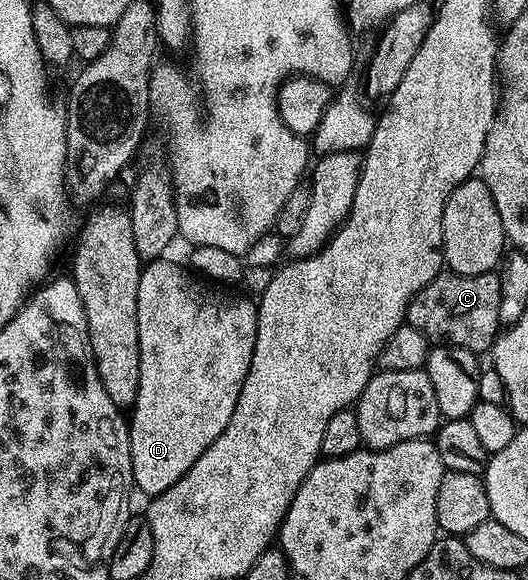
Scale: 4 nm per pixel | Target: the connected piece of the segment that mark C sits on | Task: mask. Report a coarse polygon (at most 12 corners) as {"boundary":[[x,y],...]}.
{"boundary":[[436,275],[407,325],[429,343],[491,351],[500,275]]}

